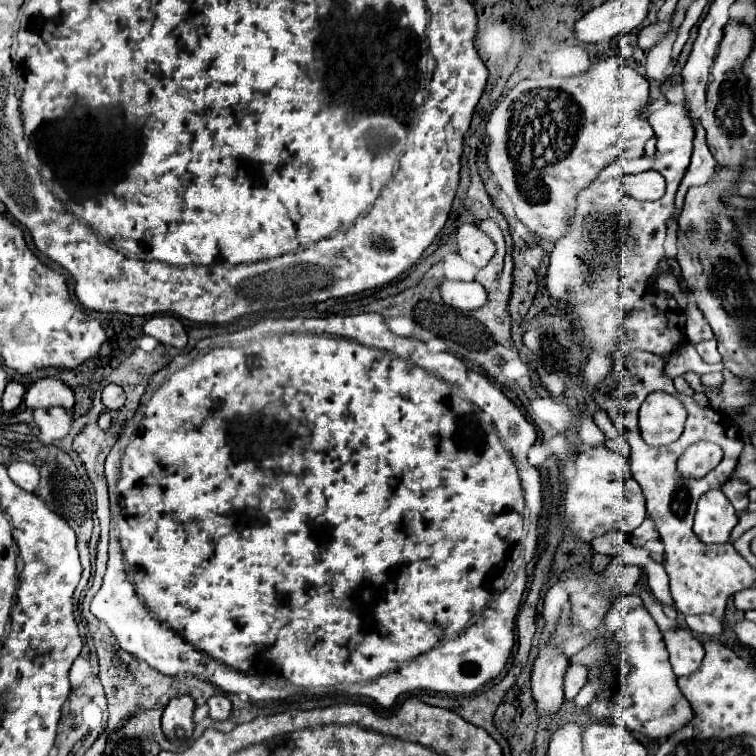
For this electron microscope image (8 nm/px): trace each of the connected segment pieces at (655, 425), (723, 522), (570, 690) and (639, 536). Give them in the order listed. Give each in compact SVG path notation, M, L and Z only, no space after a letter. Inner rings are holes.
M666 392L649 394L640 408L640 430L642 438L652 444L670 444L680 438L686 422L684 404Z
M712 489L702 495L696 516L694 534L704 544L726 544L730 542L730 532L738 524L738 514L721 489Z
M570 664L566 668L564 674L564 698L566 700L574 700L576 694L580 692L580 688L588 682L588 666L580 666L580 664Z
M647 517L643 523L632 532L630 542L634 544L634 546L643 547L646 542L654 539L659 539L659 534L655 530L652 519Z

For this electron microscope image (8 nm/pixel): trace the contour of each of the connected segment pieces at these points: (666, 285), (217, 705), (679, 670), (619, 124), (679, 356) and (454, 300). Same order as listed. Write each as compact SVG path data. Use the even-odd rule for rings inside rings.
M660 272L654 280L654 286L658 286L660 290L666 290L670 292L682 310L688 308L688 302L690 302L690 294L680 286L680 280L678 280L678 274L676 272Z
M216 694L208 700L208 708L210 708L210 718L212 720L218 720L218 722L224 722L228 716L230 716L230 708L232 708L232 702L228 696L224 694Z
M676 630L676 632L666 632L666 650L672 658L672 668L676 676L690 676L698 670L704 658L704 648L702 642L698 642L690 630Z
M620 56L592 64L584 74L570 78L540 78L518 82L504 100L494 108L486 132L490 136L488 168L498 186L510 196L518 220L522 220L536 236L544 240L562 238L576 208L576 194L586 188L602 168L618 158L644 156L644 144L652 138L648 120L640 114L648 102L648 80L634 68L628 68Z
M686 344L680 350L676 350L674 358L670 358L666 362L666 374L670 374L670 378L686 374L686 372L704 375L710 372L722 371L723 369L724 365L721 362L716 364L704 362L692 344Z
M444 280L440 284L440 294L448 306L458 310L476 310L476 308L482 308L488 300L484 286L478 282Z

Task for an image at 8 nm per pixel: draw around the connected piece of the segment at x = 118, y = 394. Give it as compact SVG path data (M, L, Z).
M108 384L102 390L102 404L108 410L120 410L124 406L124 400L126 400L126 394L118 384Z

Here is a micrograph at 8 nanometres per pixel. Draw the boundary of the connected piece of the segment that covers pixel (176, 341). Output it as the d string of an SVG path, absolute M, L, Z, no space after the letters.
M152 316L144 324L144 334L154 336L158 342L174 348L184 348L188 342L186 326L182 328L182 320L176 316Z

